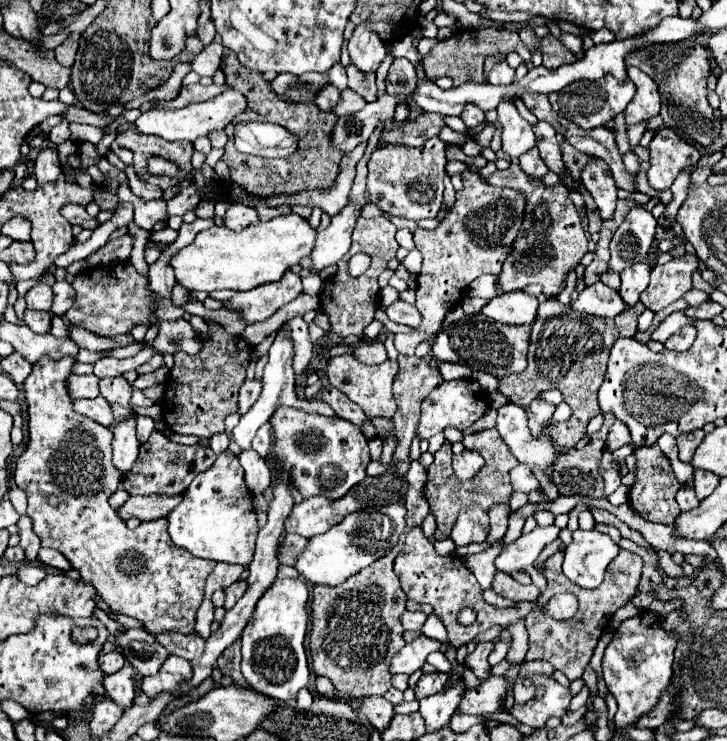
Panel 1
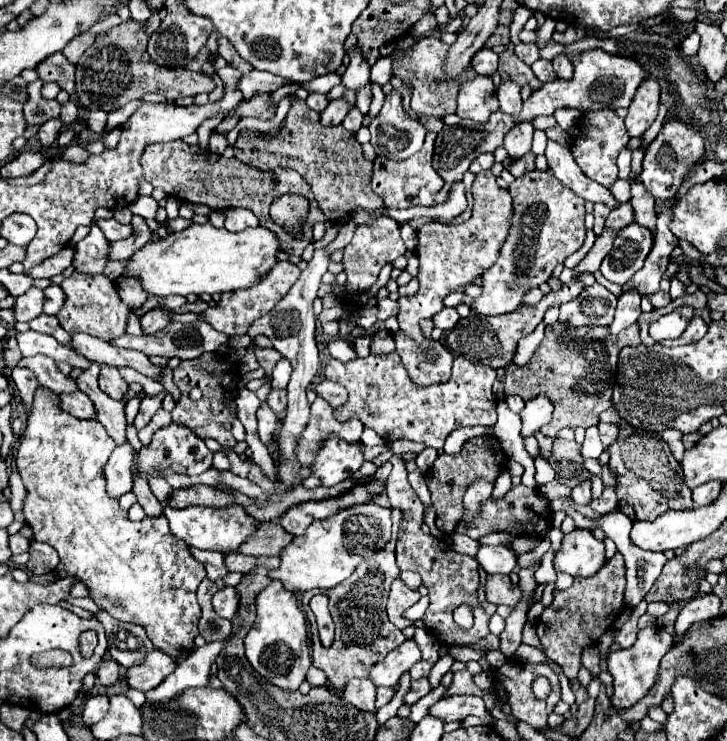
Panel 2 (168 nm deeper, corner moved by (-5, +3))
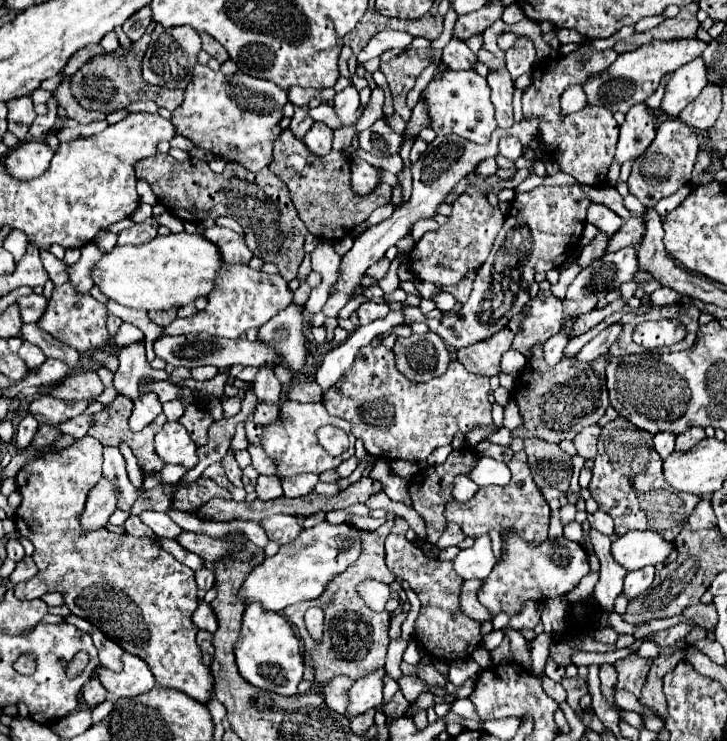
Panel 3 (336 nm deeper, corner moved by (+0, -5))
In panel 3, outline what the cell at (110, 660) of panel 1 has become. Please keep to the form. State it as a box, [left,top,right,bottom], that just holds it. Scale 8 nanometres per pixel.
[82,677,108,709]

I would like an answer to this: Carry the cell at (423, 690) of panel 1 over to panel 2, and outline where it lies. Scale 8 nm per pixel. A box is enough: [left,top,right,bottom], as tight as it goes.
[405,677,431,705]

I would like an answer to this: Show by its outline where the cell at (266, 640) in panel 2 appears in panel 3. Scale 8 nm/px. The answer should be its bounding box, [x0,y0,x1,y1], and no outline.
[234,605,304,695]

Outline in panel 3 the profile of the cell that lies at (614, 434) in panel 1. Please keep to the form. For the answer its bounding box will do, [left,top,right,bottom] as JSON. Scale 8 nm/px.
[574,425,600,459]

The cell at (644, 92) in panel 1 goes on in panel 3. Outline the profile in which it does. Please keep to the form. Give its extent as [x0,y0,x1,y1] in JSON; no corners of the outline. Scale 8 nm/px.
[614,103,656,165]

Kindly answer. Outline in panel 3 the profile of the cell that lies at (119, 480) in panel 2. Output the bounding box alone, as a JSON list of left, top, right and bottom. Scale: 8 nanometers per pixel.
[80,479,116,531]

